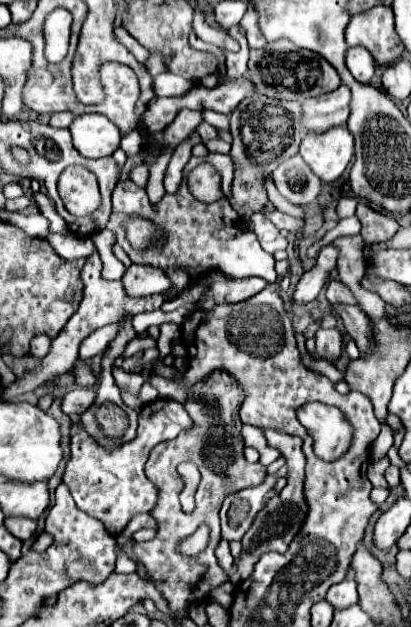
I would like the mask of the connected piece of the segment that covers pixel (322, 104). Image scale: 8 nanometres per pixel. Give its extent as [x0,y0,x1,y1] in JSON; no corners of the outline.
[303,84,350,133]

